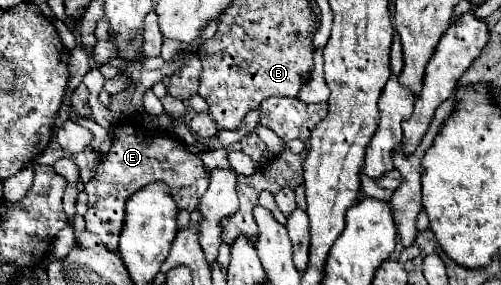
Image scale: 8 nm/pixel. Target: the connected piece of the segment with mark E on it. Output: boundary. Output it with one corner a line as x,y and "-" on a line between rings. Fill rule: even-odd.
127,117
113,129
111,147
107,155
99,161
93,179
85,185
85,193
89,195
89,209
85,213
87,229
99,235
109,251
117,251
119,233
125,221
127,199
135,191
155,181
161,181
169,187
169,195
177,203
177,209
193,213
197,209
199,199
207,191
209,173
203,169
201,159
193,157
187,147
171,133
147,133
147,129
141,125
141,117

